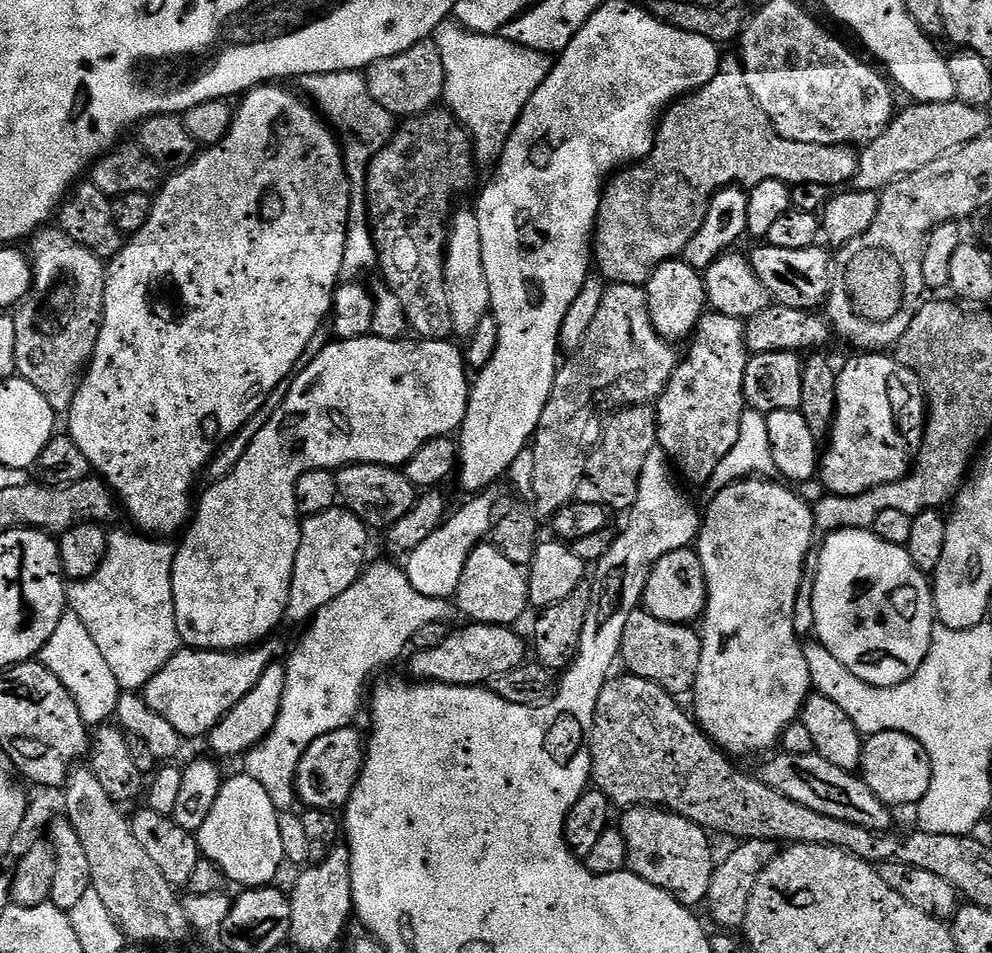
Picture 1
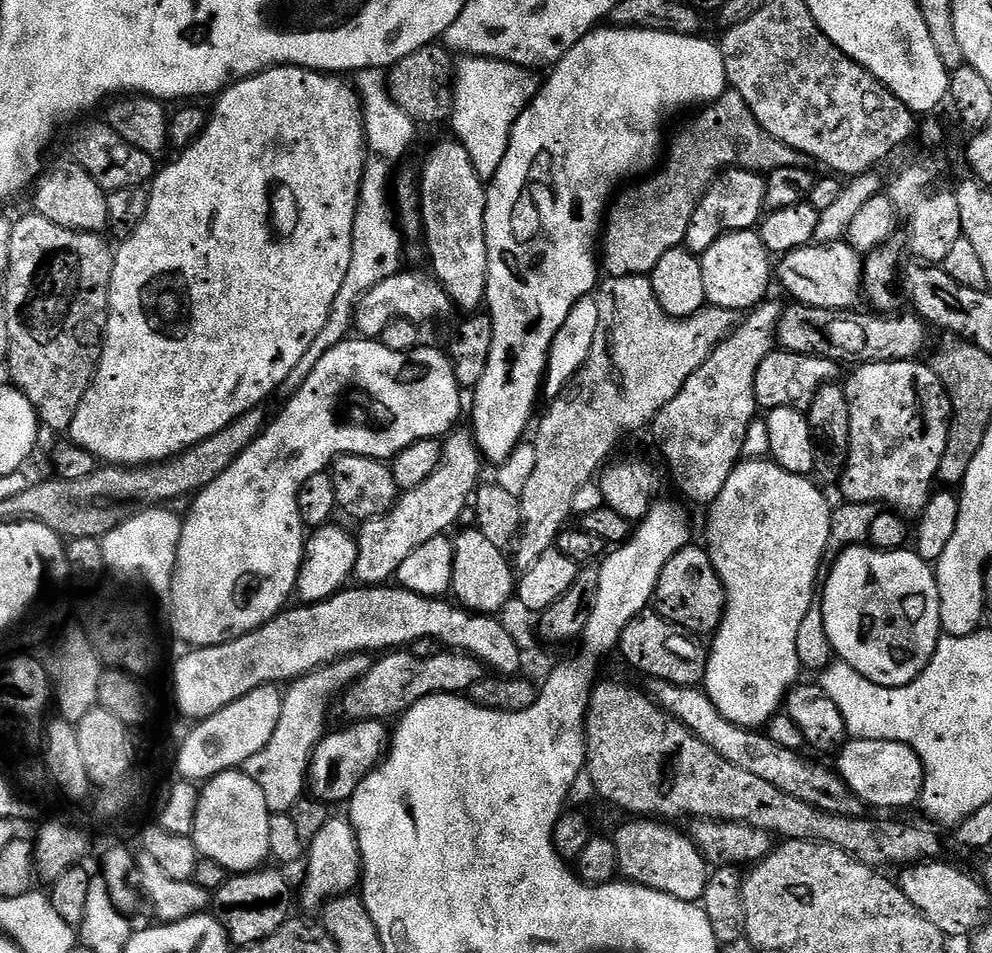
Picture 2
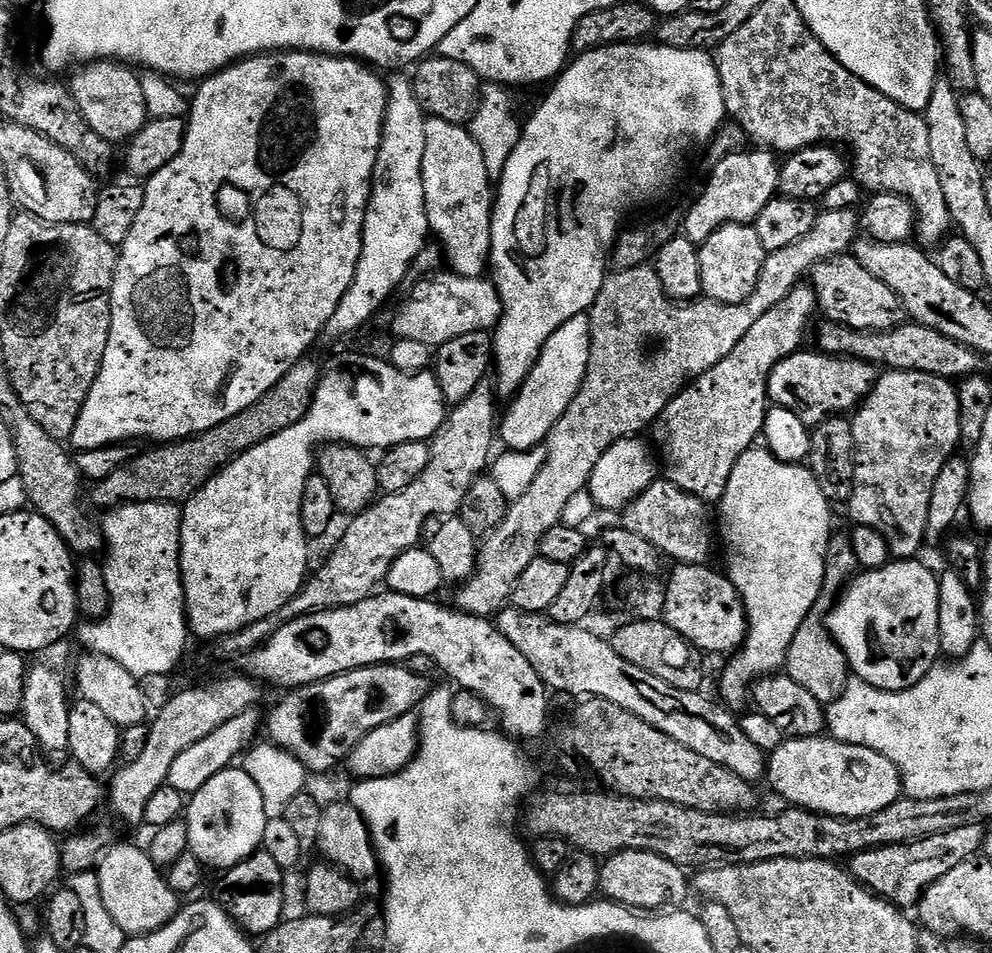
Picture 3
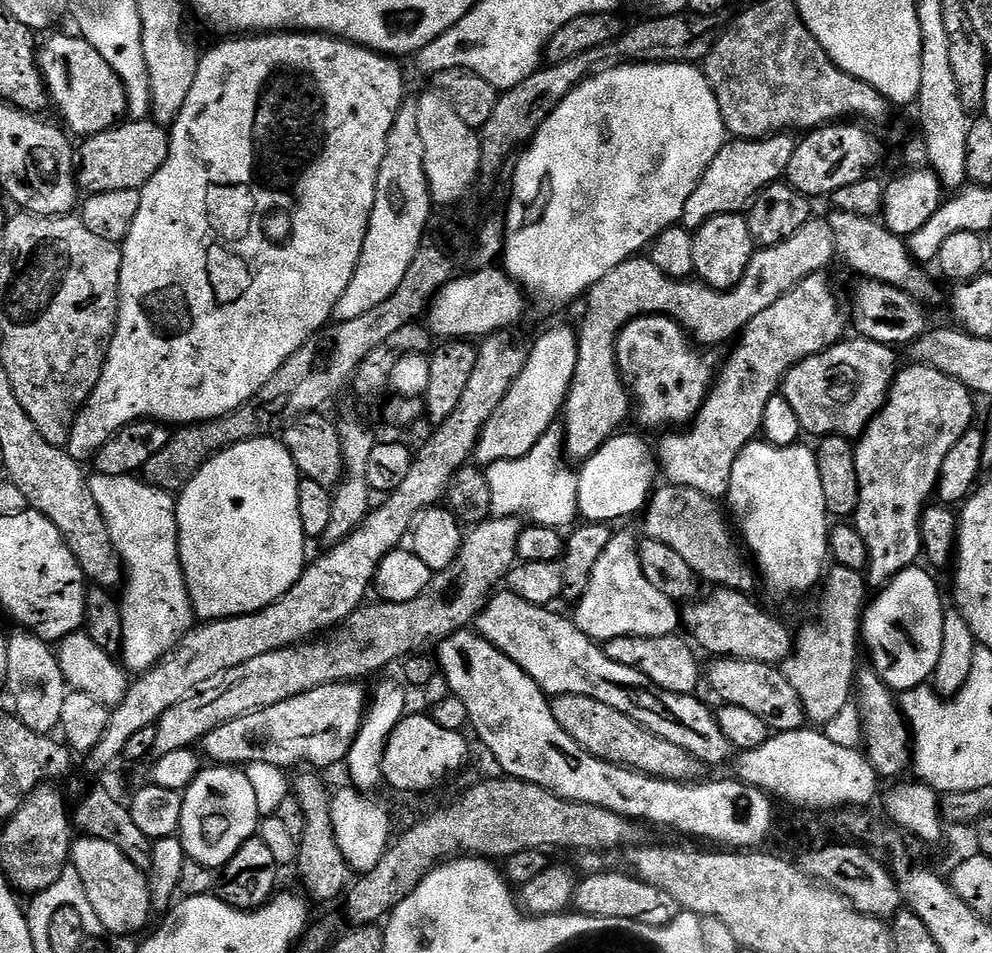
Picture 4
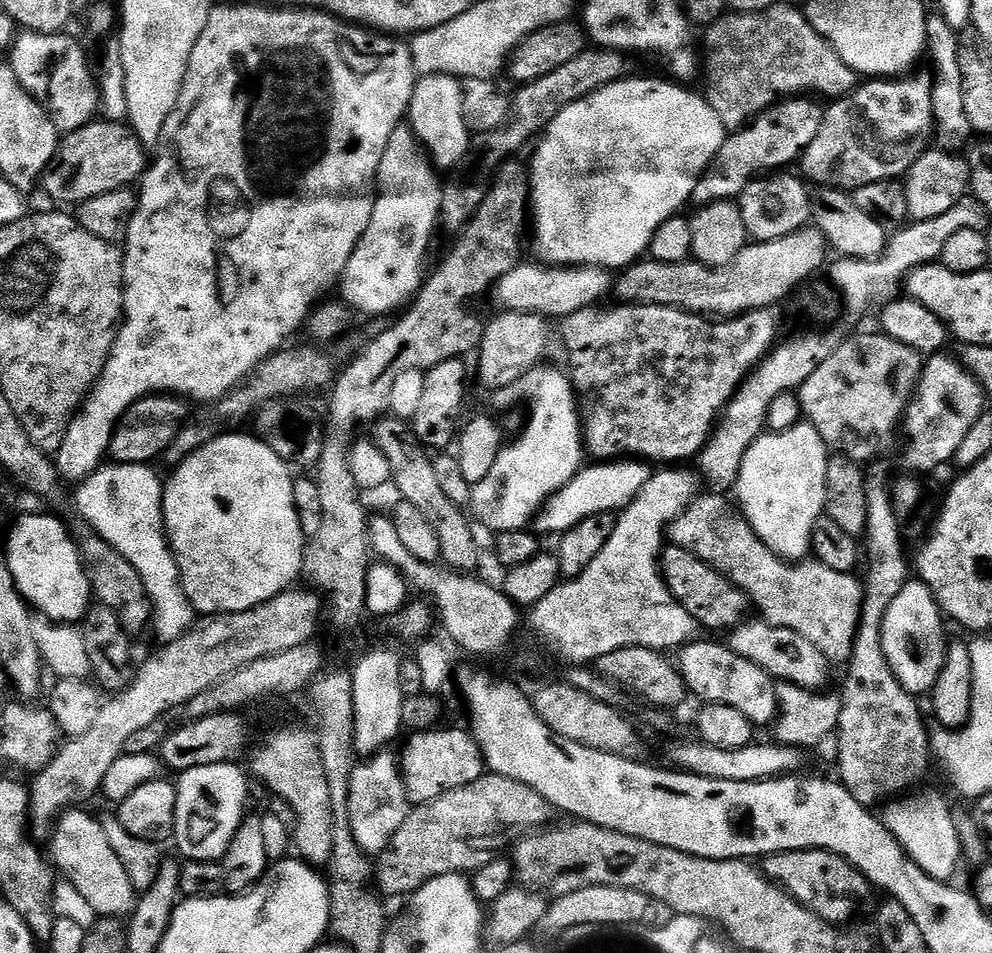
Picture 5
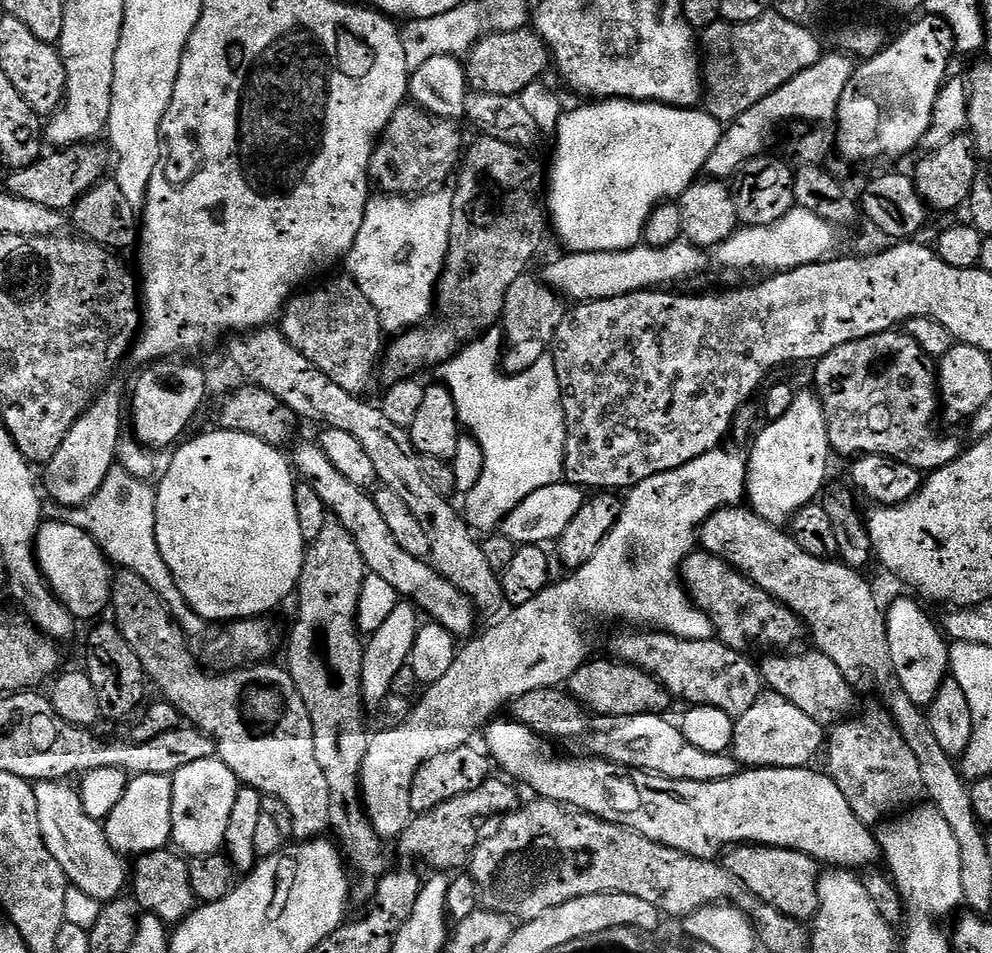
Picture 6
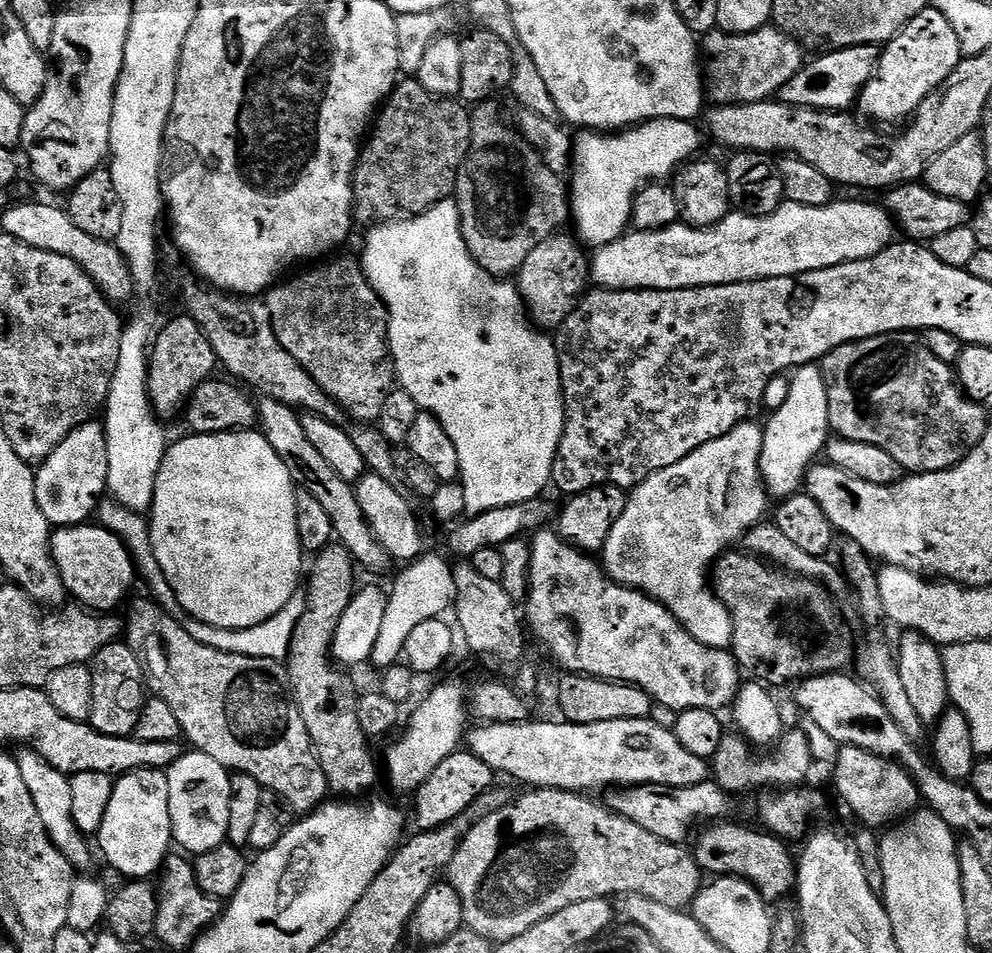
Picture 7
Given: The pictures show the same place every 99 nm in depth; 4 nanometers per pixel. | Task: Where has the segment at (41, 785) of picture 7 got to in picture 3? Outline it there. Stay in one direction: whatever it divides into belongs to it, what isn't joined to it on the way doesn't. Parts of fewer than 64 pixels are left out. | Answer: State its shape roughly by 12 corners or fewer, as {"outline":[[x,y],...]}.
{"outline":[[111,845],[96,873],[126,936],[172,921],[179,893],[142,846]]}

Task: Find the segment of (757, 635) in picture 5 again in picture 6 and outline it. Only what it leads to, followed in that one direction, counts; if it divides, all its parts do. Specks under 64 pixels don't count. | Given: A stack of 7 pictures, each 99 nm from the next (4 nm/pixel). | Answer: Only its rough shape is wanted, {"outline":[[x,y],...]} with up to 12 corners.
{"outline":[[768,654],[763,683],[820,724],[856,696],[826,654]]}

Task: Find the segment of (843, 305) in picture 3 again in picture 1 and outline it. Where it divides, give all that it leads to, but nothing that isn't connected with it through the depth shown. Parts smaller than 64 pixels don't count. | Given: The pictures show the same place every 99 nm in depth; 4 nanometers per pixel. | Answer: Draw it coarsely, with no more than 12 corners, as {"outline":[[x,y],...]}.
{"outline":[[827,247],[750,252],[775,303],[816,310],[827,301]]}

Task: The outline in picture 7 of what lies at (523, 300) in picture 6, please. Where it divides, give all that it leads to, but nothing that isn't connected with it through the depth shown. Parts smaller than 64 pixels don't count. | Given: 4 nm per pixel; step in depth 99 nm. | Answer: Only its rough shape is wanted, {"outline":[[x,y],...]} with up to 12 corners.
{"outline":[[553,234],[514,276],[531,319],[555,330],[590,288],[589,253]]}

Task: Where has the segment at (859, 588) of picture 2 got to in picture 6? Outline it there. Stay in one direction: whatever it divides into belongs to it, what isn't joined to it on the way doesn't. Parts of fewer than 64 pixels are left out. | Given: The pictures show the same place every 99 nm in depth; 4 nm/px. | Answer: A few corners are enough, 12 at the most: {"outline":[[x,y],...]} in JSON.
{"outline":[[919,599],[887,605],[892,670],[917,706],[949,675],[950,644]]}

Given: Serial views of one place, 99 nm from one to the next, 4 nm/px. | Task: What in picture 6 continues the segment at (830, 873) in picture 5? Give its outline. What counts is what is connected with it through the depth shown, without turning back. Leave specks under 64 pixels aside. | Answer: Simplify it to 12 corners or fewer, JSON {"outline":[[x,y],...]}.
{"outline":[[769,844],[723,853],[759,903],[811,921],[822,868],[813,856]]}

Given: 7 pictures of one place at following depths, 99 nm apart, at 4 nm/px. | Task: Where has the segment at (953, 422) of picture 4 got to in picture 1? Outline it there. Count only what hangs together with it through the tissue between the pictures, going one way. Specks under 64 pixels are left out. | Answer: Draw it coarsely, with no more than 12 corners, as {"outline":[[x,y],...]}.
{"outline":[[856,354],[818,480],[834,496],[908,475],[928,423],[916,371]]}

